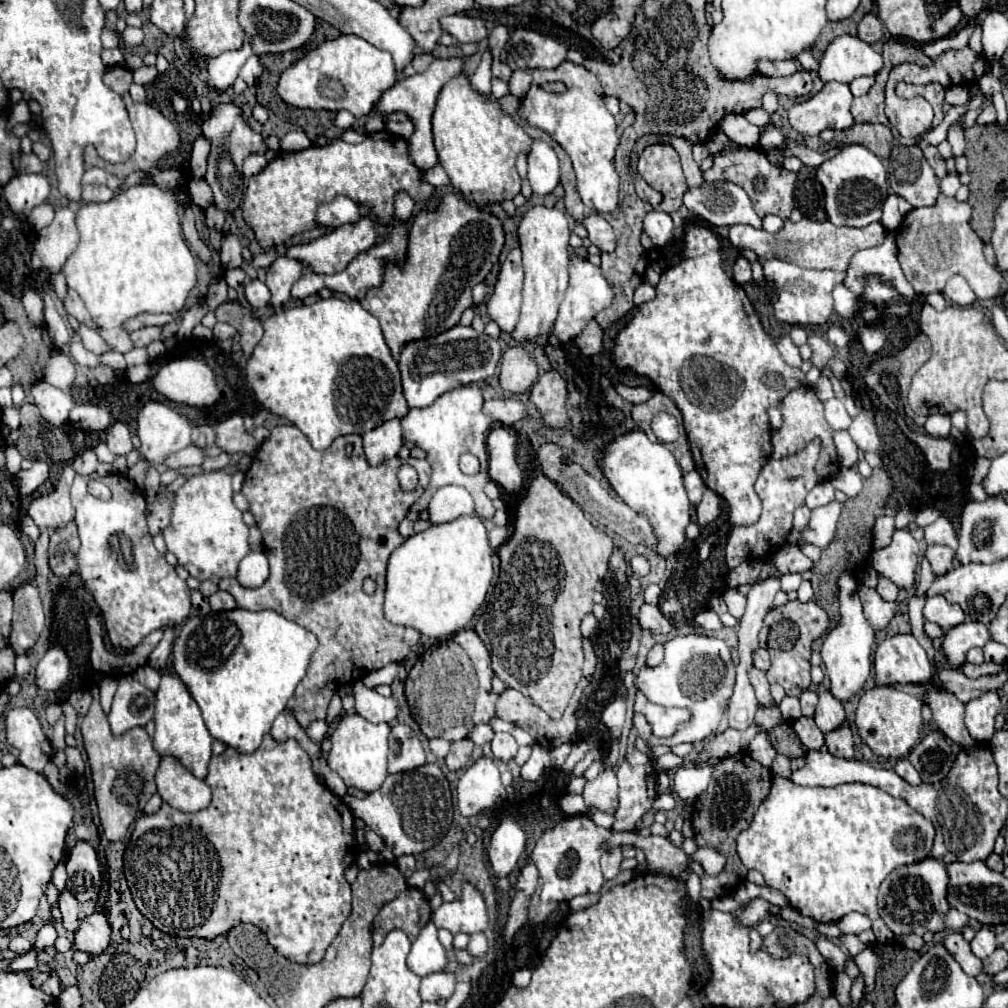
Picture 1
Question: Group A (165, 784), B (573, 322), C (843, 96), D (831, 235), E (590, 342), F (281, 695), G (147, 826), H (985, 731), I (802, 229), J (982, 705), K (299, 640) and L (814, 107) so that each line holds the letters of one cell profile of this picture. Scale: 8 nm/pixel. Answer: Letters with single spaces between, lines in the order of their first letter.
A
B
C L
D I
E
F K
G
H J

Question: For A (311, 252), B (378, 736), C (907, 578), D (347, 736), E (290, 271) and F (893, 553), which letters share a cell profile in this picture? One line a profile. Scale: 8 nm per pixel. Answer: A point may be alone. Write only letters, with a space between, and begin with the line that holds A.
A
B D
C F
E

